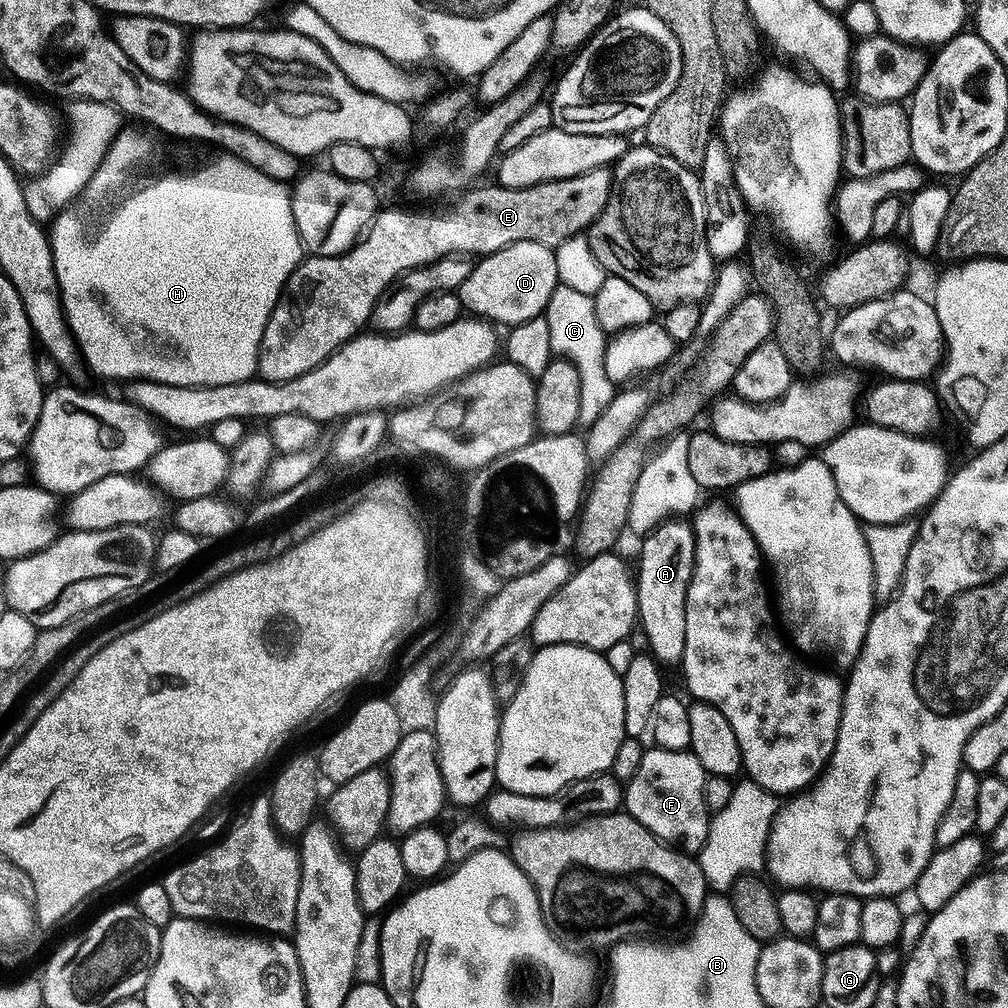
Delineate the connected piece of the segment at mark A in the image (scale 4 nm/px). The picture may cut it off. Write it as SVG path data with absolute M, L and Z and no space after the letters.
M668 520L645 537L640 554L640 570L636 572L637 596L639 598L640 628L649 640L649 651L661 667L679 667L686 648L686 598L689 584L696 568L696 534L691 523L684 520Z

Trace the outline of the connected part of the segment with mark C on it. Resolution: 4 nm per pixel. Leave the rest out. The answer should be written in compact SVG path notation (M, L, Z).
M559 285L544 314L550 326L553 353L557 357L572 361L579 370L581 380L579 423L590 428L611 406L616 395L616 385L610 382L609 375L606 374L605 350L608 336L598 322L596 301L593 297Z

